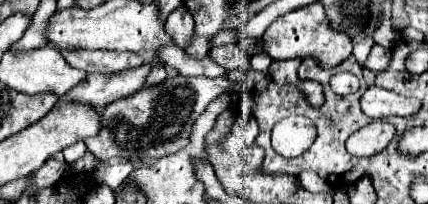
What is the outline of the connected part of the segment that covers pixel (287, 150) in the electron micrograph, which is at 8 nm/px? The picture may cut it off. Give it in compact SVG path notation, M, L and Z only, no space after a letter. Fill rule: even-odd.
M287 117L274 126L271 145L279 155L294 158L301 155L303 151L307 151L315 141L315 137L317 137L317 129L307 117Z

